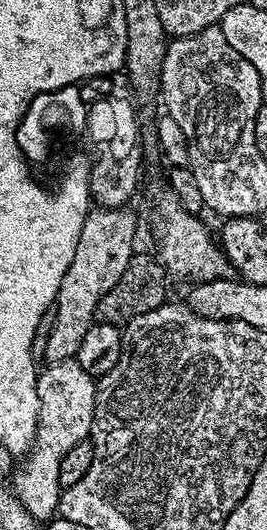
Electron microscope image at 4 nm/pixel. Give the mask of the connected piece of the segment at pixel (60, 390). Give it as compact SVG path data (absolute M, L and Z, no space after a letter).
M78 360L61 361L55 365L46 365L38 374L38 426L34 432L32 448L25 454L21 462L21 469L30 469L34 473L34 467L42 469L46 461L50 461L57 468L59 461L64 457L68 450L71 450L76 443L87 440L90 435L90 428L94 422L94 391L96 388L95 378L80 367Z

